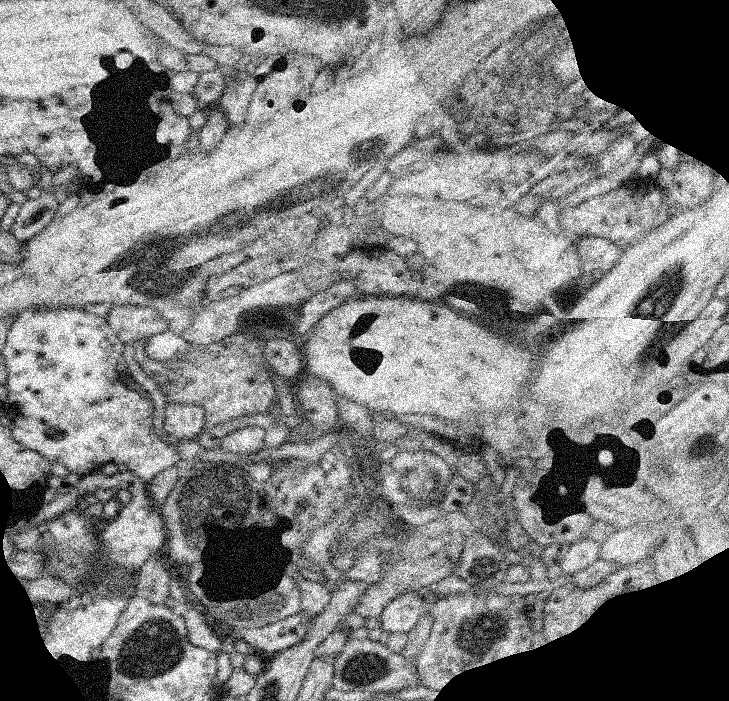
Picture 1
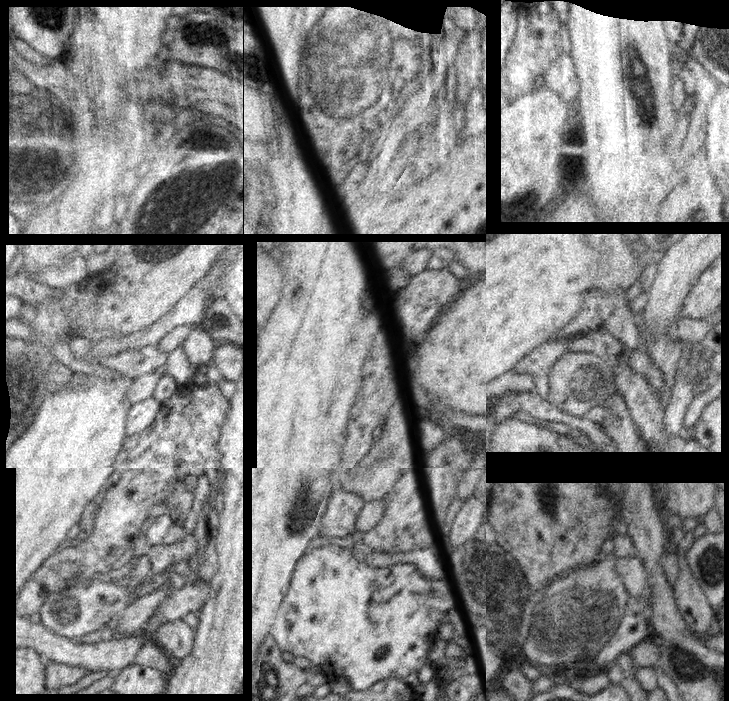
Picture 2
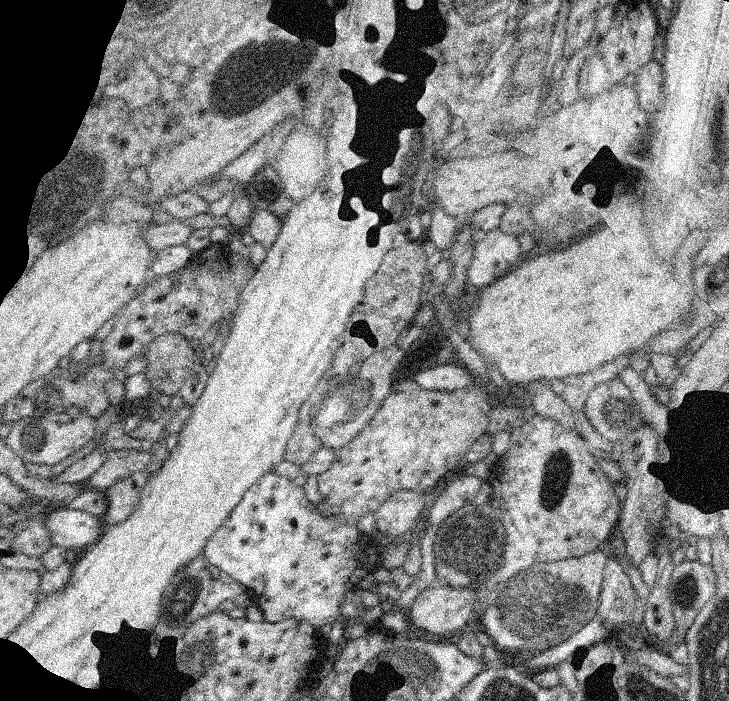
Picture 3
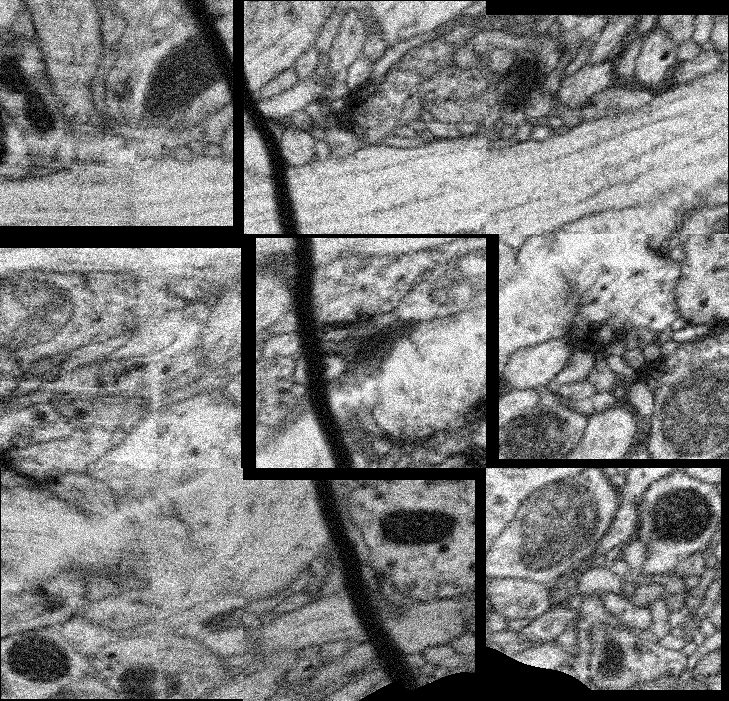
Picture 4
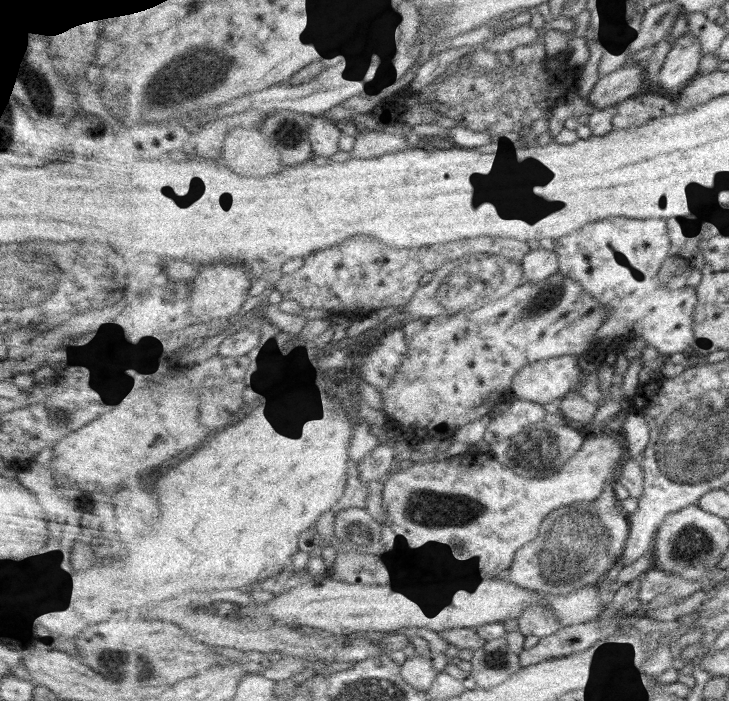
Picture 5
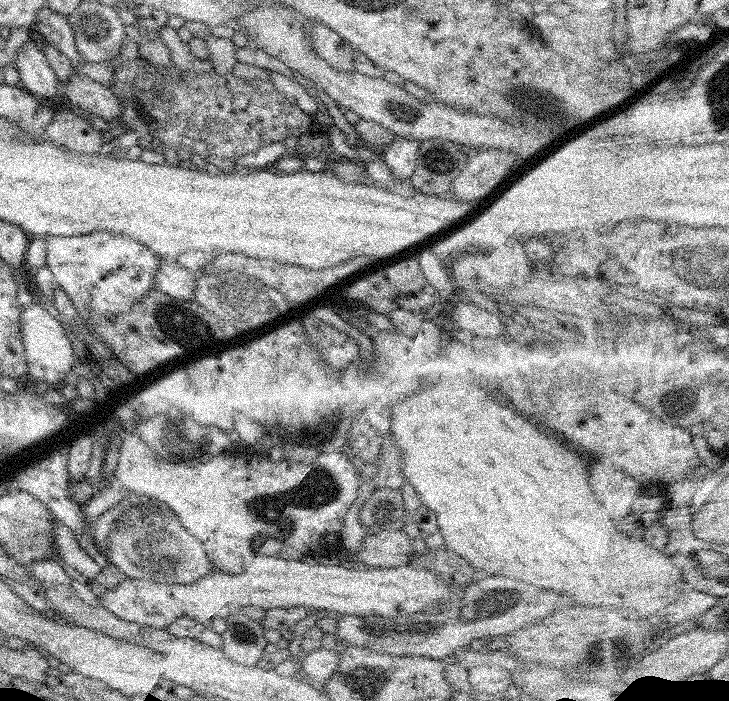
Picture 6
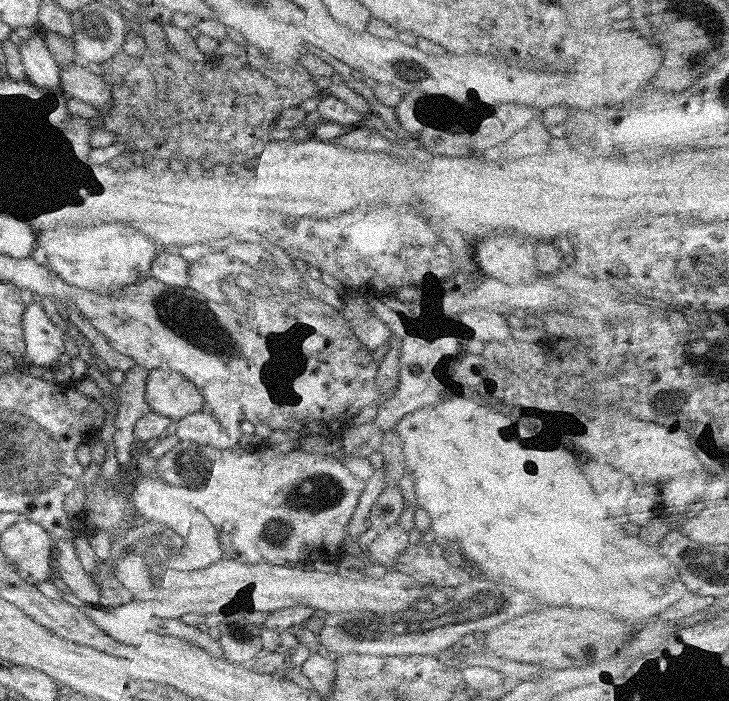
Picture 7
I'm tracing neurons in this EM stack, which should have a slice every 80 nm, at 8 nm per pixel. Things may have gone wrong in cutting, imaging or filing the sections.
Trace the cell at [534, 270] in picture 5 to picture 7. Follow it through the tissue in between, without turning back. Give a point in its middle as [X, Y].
[171, 269]

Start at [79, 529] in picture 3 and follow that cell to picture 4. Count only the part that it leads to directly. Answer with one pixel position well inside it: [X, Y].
[658, 55]

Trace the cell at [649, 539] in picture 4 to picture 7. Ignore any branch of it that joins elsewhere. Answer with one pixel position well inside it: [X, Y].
[27, 548]

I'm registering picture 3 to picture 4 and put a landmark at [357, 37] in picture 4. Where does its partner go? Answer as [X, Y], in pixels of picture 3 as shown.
[143, 245]

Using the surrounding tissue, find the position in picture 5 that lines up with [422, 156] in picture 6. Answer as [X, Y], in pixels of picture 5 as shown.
[301, 130]

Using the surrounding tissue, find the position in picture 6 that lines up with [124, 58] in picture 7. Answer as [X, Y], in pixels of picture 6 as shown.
[119, 59]

